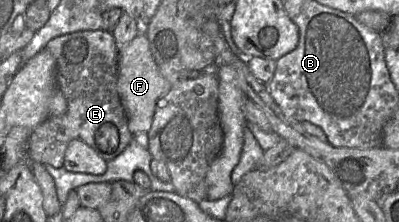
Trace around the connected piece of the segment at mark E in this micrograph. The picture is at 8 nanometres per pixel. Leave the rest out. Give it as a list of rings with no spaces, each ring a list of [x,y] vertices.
[[[86,30],[66,34],[51,40],[45,47],[56,61],[57,84],[67,101],[67,110],[59,116],[51,116],[37,125],[29,136],[27,156],[30,162],[63,167],[64,155],[70,141],[81,140],[90,146],[105,161],[120,155],[134,135],[128,129],[128,121],[117,92],[118,55],[112,32],[106,30]]]

